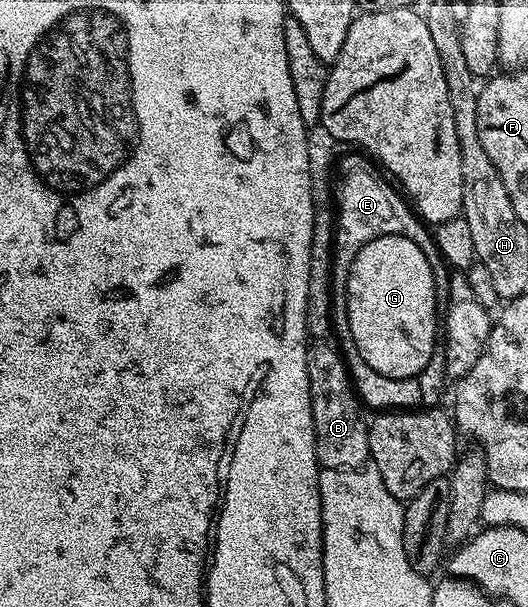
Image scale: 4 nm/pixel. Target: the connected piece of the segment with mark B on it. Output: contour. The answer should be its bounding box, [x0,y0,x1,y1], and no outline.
[307,343,370,469]

